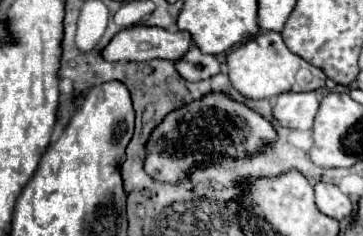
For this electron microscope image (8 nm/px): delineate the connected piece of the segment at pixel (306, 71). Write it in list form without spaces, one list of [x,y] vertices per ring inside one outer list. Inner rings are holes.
[[[277,31],[259,33],[255,39],[229,51],[227,67],[229,67],[227,73],[233,87],[251,99],[269,99],[285,91],[313,91],[313,89],[325,87],[325,81],[327,81],[325,71],[311,65],[303,57],[291,53],[281,33]]]

